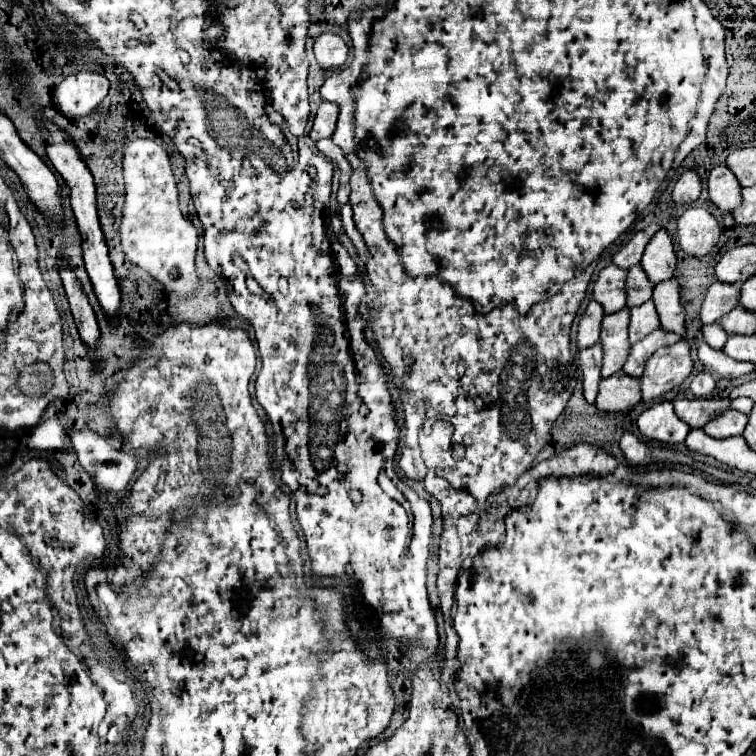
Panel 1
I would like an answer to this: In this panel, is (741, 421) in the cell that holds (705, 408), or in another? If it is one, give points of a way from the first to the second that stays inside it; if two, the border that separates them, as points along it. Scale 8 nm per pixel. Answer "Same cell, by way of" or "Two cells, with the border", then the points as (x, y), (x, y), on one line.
Two cells, with the border (703, 428), (707, 423), (714, 421), (715, 417), (721, 416), (721, 413), (726, 413), (728, 410), (744, 413), (748, 416)

